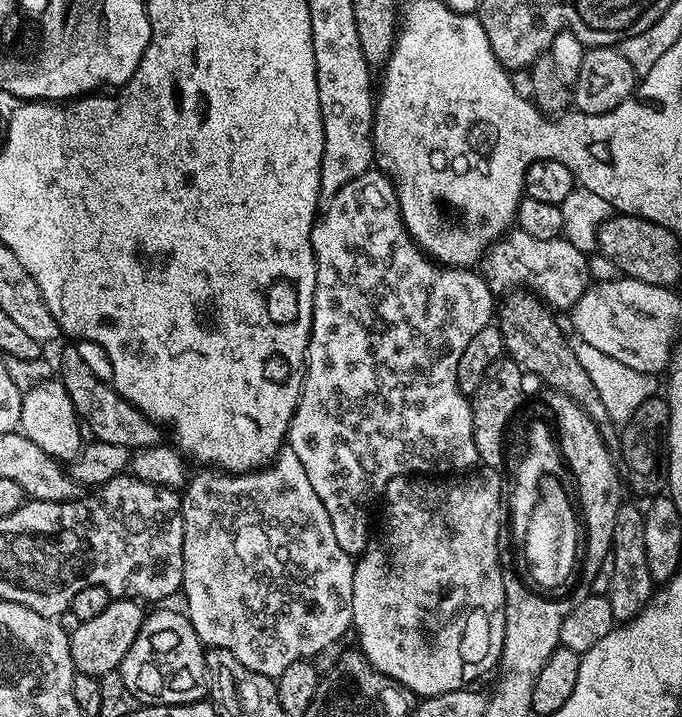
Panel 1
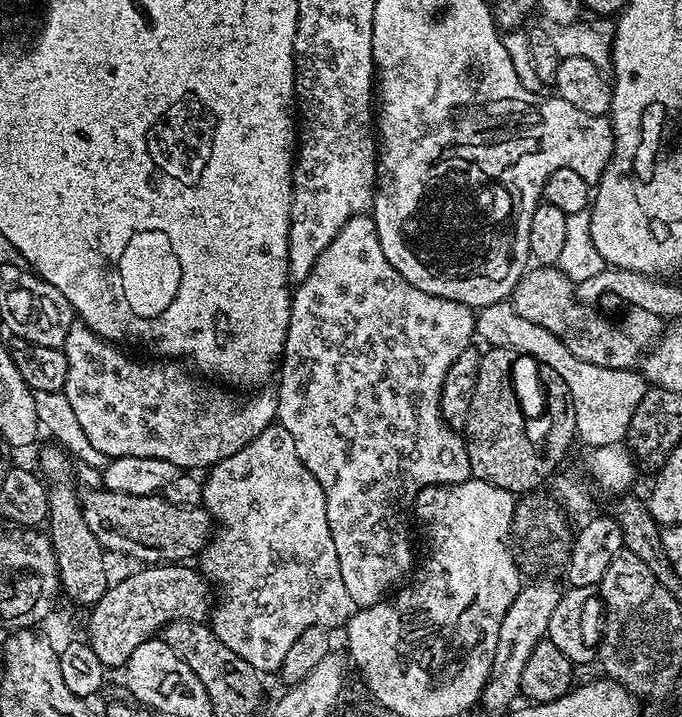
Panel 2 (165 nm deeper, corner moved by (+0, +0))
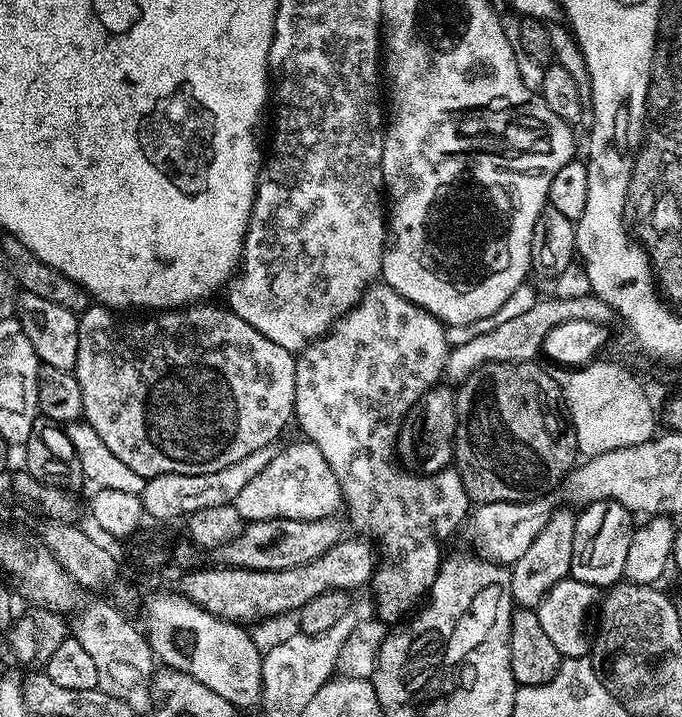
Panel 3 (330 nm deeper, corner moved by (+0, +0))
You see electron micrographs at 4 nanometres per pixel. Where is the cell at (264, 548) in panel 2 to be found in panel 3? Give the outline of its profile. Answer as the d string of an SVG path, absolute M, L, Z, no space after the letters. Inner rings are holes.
M300 440L289 448L277 451L272 461L246 486L242 494L234 502L236 513L245 521L273 520L274 518L290 518L291 520L317 520L337 515L341 507L338 478L334 478L334 470L322 458L322 450L308 440Z

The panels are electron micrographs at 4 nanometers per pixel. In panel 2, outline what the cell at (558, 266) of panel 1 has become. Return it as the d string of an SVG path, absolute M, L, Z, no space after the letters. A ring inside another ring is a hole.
M536 266L525 271L516 283L510 302L522 318L530 318L530 322L538 322L538 326L550 330L550 334L558 337L568 347L570 354L582 358L582 362L614 370L635 369L648 355L652 345L664 335L666 327L662 317L650 314L650 310L629 307L616 318L621 320L616 320L593 305L580 303L576 299L574 284L556 266Z

